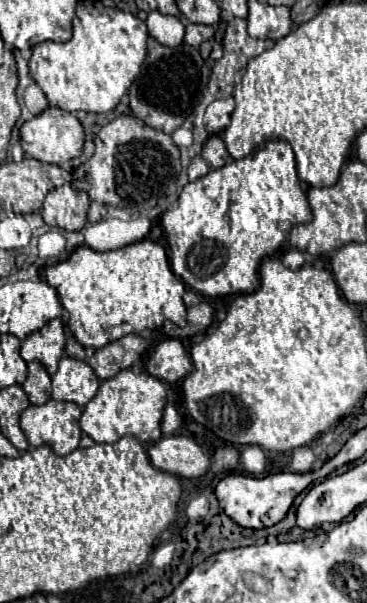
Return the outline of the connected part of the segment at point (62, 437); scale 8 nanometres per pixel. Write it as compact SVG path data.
M49 399L43 405L29 405L21 413L21 429L31 447L47 445L57 455L67 455L79 447L81 409L75 403Z

